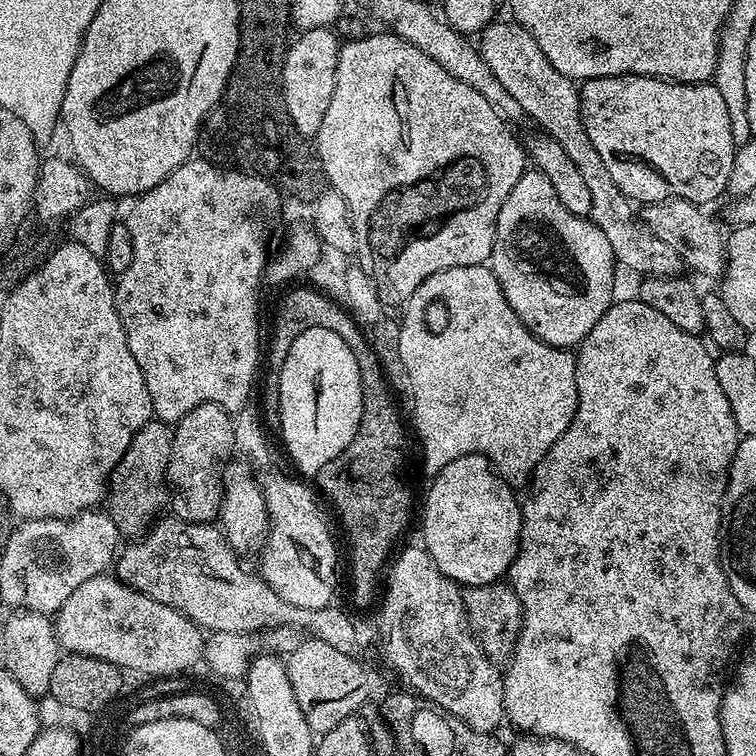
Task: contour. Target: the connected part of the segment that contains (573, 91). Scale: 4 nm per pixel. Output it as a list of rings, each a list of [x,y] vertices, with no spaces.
[[[508,18],[502,20],[489,24],[483,32],[479,33],[479,52],[486,65],[493,70],[495,77],[502,82],[503,86],[506,86],[507,93],[525,110],[527,119],[532,124],[534,122],[542,127],[539,129],[542,129],[547,135],[553,136],[558,142],[558,146],[562,146],[562,150],[566,150],[566,154],[570,154],[570,162],[574,162],[574,166],[582,173],[582,179],[590,190],[590,202],[592,203],[590,219],[598,226],[598,230],[602,230],[602,234],[606,234],[606,238],[610,242],[610,250],[614,250],[617,265],[621,269],[629,268],[632,272],[641,272],[639,275],[644,278],[681,275],[685,271],[686,265],[684,259],[678,254],[678,250],[666,246],[666,242],[662,242],[662,238],[658,238],[654,234],[654,230],[650,230],[650,226],[646,226],[644,219],[638,215],[637,209],[636,212],[632,209],[635,208],[633,201],[629,200],[626,194],[622,194],[622,190],[618,190],[614,178],[610,178],[610,170],[606,170],[606,165],[602,163],[598,150],[594,150],[594,142],[590,142],[590,134],[586,134],[584,123],[580,117],[580,94],[577,85],[570,78],[558,74],[558,70],[554,70],[554,66],[550,66],[550,58],[546,58],[546,54],[542,54],[542,50],[538,50],[538,42],[534,42],[534,38],[530,38],[530,34],[522,25]]]

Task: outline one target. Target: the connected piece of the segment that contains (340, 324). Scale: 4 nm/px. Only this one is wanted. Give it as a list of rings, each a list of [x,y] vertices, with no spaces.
[[[313,286],[306,288],[289,287],[288,293],[284,296],[284,301],[280,304],[280,309],[276,312],[276,321],[272,324],[272,345],[266,348],[266,368],[268,373],[263,373],[264,397],[258,402],[259,407],[280,408],[280,371],[282,362],[286,362],[286,354],[290,354],[290,346],[294,346],[294,338],[314,326],[322,326],[334,330],[350,350],[354,350],[354,358],[358,358],[360,367],[360,377],[362,378],[362,422],[358,426],[358,434],[354,434],[354,442],[338,454],[318,474],[320,480],[319,491],[324,491],[323,499],[336,507],[336,512],[340,515],[340,520],[345,524],[344,532],[348,535],[348,548],[352,551],[352,600],[360,608],[368,608],[372,604],[372,599],[377,599],[376,579],[381,579],[390,557],[393,555],[392,547],[396,544],[396,539],[404,532],[404,527],[408,524],[408,519],[412,516],[412,488],[408,485],[408,436],[404,433],[404,420],[400,417],[400,408],[396,405],[396,400],[392,397],[392,392],[388,389],[389,381],[384,374],[384,367],[378,362],[378,358],[372,349],[372,341],[366,335],[365,329],[353,319],[353,315],[341,304],[337,304],[331,297],[327,296],[320,289]]]

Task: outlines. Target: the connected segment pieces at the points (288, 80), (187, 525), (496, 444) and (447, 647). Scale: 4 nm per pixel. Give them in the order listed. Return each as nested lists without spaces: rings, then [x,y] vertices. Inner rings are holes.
[[[328,26],[301,31],[284,53],[282,90],[286,110],[290,114],[290,122],[294,122],[296,129],[309,138],[318,134],[318,126],[322,126],[322,118],[326,118],[326,110],[330,107],[330,98],[334,98],[342,40],[332,31]]]
[[[175,514],[166,516],[157,519],[143,536],[133,539],[129,543],[132,545],[115,557],[114,572],[122,583],[175,608],[208,634],[220,631],[260,634],[278,626],[300,627],[309,637],[343,652],[353,647],[356,628],[342,609],[329,606],[310,610],[278,598],[255,571],[247,572],[240,565],[241,557],[228,545],[228,539],[215,523],[195,524]]]
[[[484,264],[474,266],[458,266],[447,268],[438,274],[430,274],[426,282],[422,282],[414,290],[408,303],[403,305],[404,320],[399,321],[400,337],[398,338],[398,350],[402,350],[402,362],[406,365],[403,375],[408,379],[412,387],[412,420],[416,423],[416,436],[420,439],[420,452],[424,455],[424,468],[429,477],[436,476],[443,468],[450,466],[454,458],[462,458],[466,454],[478,454],[484,456],[492,463],[493,468],[499,472],[501,478],[507,484],[519,486],[527,481],[532,472],[546,458],[550,446],[566,434],[574,414],[578,410],[578,382],[576,381],[576,358],[569,349],[555,348],[546,342],[539,340],[525,324],[520,321],[518,314],[510,310],[510,302],[506,302],[506,294],[502,294],[502,286],[498,278],[493,274],[491,267]]]
[[[423,546],[408,548],[398,556],[391,561],[387,569],[388,589],[385,592],[383,589],[384,605],[380,608],[380,640],[384,643],[384,652],[388,655],[389,662],[404,675],[404,680],[408,683],[405,685],[411,691],[462,718],[462,722],[466,722],[466,726],[470,726],[475,732],[495,733],[496,727],[506,720],[504,678],[497,661],[491,660],[485,654],[468,626],[461,585],[442,574],[442,570],[438,570],[432,555]]]

